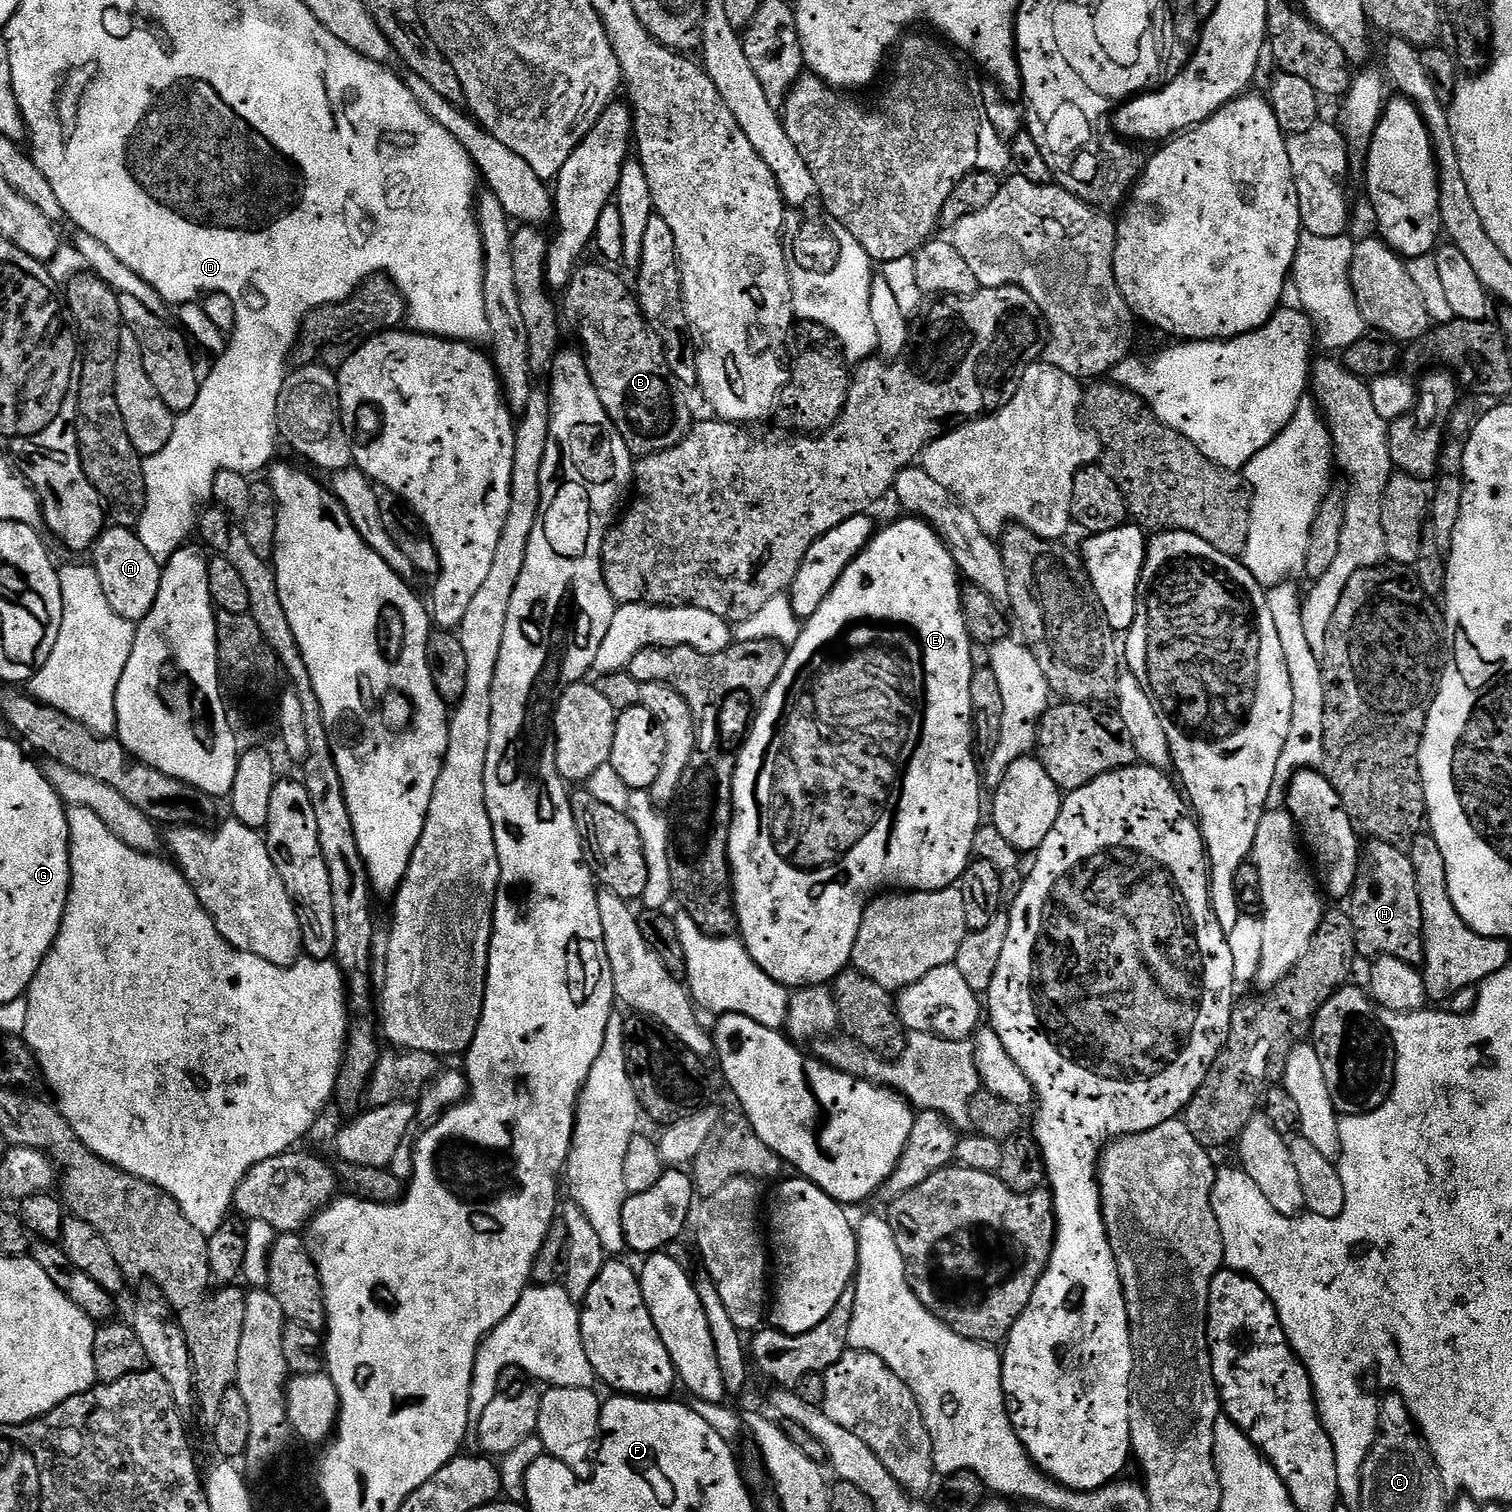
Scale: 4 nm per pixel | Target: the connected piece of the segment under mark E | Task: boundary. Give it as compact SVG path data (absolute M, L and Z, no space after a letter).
M904 518L908 520L896 520L888 524L884 529L877 531L871 542L863 548L846 566L840 581L830 590L826 602L818 606L818 610L809 620L803 621L798 642L794 642L788 648L786 666L782 666L782 674L770 686L770 690L764 699L764 705L760 708L759 714L753 720L747 740L744 741L738 755L735 757L736 772L732 776L732 829L730 830L730 846L728 847L728 860L732 863L732 890L736 897L736 923L738 925L738 936L744 948L754 958L754 962L763 970L767 976L774 978L789 990L802 988L815 988L817 986L828 986L835 981L841 972L845 971L852 963L854 954L854 942L858 942L858 926L862 926L862 918L867 910L870 901L877 894L885 890L907 890L910 892L929 892L930 890L942 890L959 885L962 874L968 868L973 859L972 847L974 846L974 834L982 823L980 817L980 788L982 789L982 772L976 768L977 753L974 751L974 729L972 726L972 703L970 702L970 678L974 671L970 660L970 646L972 639L968 636L964 612L960 608L960 585L962 577L956 571L956 563L950 554L950 550L944 545L943 538L936 533L935 528L927 520L919 518Z

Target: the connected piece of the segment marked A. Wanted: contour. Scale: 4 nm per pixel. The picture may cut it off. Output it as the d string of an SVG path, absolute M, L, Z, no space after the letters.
M119 526L105 527L91 549L91 556L90 564L96 569L98 582L102 582L102 591L106 594L106 599L110 602L110 607L114 613L133 622L144 620L146 614L150 614L150 610L158 598L158 586L162 582L161 561L156 560L154 554L150 554L150 550L146 550L146 546L142 546L139 535L133 529Z

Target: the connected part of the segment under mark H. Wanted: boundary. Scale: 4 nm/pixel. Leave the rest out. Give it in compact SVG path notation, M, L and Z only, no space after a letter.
M1368 840L1360 854L1360 865L1350 897L1356 951L1362 957L1389 956L1413 966L1424 962L1424 927L1418 882L1414 878L1412 857L1403 847Z

